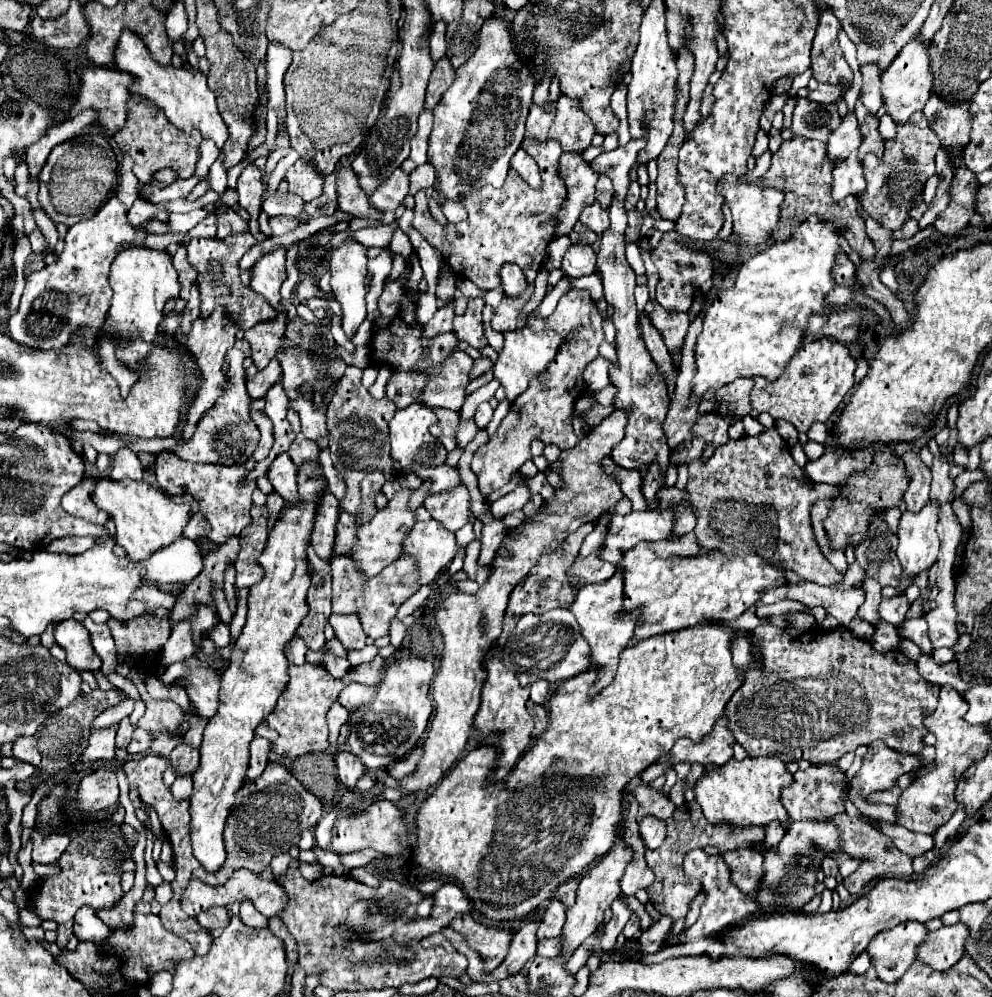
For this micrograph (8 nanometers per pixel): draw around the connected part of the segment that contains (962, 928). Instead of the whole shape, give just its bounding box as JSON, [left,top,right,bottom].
[917,924,969,970]

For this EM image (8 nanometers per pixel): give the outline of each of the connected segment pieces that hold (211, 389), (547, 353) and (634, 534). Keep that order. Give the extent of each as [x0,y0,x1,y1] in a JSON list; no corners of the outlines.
[[181,306,239,440],[493,328,563,402],[603,510,673,562]]

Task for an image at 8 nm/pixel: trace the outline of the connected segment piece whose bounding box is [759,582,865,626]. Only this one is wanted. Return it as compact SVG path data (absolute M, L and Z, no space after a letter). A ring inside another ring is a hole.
M797 582L787 586L773 586L765 588L759 602L773 604L777 600L797 600L807 608L823 606L829 616L833 616L839 624L849 626L851 618L855 618L859 606L865 600L865 592L859 588L851 590L835 590L833 586L819 586L813 582Z

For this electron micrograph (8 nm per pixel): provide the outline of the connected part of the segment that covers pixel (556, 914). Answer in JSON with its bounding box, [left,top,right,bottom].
[537,900,565,940]

